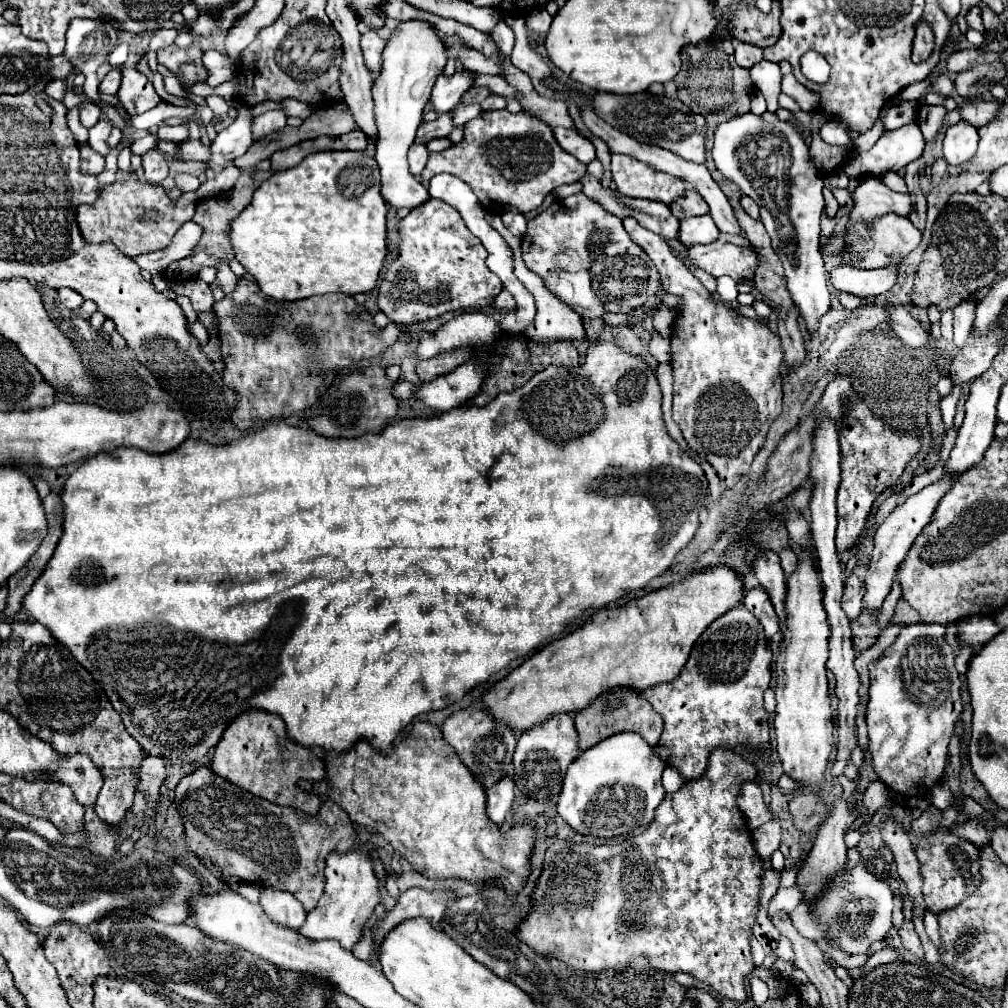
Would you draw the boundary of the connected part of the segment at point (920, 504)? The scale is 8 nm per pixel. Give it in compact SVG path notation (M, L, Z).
M943 477L941 481L927 485L925 489L921 489L917 495L911 495L903 505L897 505L887 517L885 521L879 525L877 535L875 535L875 547L873 547L873 557L865 575L865 595L863 595L863 609L867 609L869 613L879 611L885 597L891 591L893 579L895 579L895 571L899 569L899 563L905 559L907 551L911 549L915 537L921 533L921 529L929 523L931 515L937 509L937 503L941 501L941 497L947 493L947 489L955 483L955 477Z

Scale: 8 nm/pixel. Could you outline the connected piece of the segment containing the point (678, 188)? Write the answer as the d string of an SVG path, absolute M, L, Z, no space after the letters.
M613 155L611 171L615 187L629 197L651 197L669 205L675 197L685 193L685 181L669 173L655 173L649 165L627 155Z

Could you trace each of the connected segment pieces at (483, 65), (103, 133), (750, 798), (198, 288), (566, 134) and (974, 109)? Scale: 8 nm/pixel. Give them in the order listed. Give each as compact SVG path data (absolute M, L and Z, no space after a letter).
M459 51L459 63L463 65L463 69L467 71L477 71L477 73L491 73L491 75L499 75L499 65L497 65L499 57L487 59L477 51Z
M101 117L99 123L89 129L89 145L91 145L97 153L101 153L101 155L107 155L107 153L109 153L105 141L107 141L111 129L113 129L113 123L111 123L107 117Z
M745 781L741 785L741 791L737 795L737 807L747 817L747 825L751 831L771 819L771 811L763 803L763 793L757 787L757 783L753 783L753 781Z
M189 279L189 281L173 283L173 289L175 289L177 295L187 295L197 313L211 311L213 303L215 303L209 285L205 281L201 281L201 279Z
M559 127L559 129L553 129L553 133L555 133L555 139L559 141L559 145L567 153L571 153L573 157L577 157L581 163L589 165L595 159L595 147L593 147L593 143L587 137L583 137L579 131Z
M973 99L973 101L965 101L961 107L959 107L959 113L961 113L961 119L969 121L971 125L975 127L983 127L987 125L999 111L999 105L997 103L987 103L987 101L979 101L979 99Z

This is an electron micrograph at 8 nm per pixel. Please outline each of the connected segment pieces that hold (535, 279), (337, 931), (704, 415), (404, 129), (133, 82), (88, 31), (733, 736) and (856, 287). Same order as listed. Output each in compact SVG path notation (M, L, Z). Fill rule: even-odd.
M487 213L485 215L487 217L487 223L495 229L495 231L499 231L501 233L501 237L507 241L507 245L511 247L511 251L513 251L513 259L515 259L515 277L533 293L533 297L535 297L535 305L537 305L537 315L535 315L535 319L533 319L533 323L529 325L529 329L525 329L525 336L530 341L535 341L537 343L553 343L555 341L564 340L564 341L573 341L574 339L585 339L585 329L583 329L583 323L581 323L581 317L575 313L575 311L571 311L571 309L567 309L567 305L563 305L553 293L549 293L549 289L543 285L543 281L541 281L541 277L539 275L535 275L535 273L531 273L529 269L525 269L525 265L523 265L523 259L521 259L521 245L519 245L519 237L515 237L505 225L503 225L503 221L501 221L501 217L497 215L497 213Z
M359 845L359 849L353 849L351 853L339 855L331 853L327 857L327 867L325 867L325 893L321 895L317 907L307 913L305 925L299 929L299 933L307 939L335 939L341 943L343 949L351 949L361 933L363 925L375 911L379 903L379 885L377 885L377 875L373 873L369 851L371 845Z
M633 217L623 219L625 231L629 237L651 257L655 263L659 275L661 275L661 287L665 293L679 297L677 317L673 323L673 335L671 337L671 367L673 367L673 421L679 425L687 445L705 461L713 465L717 471L717 477L725 483L727 489L735 487L741 475L745 475L751 467L753 457L763 447L765 435L771 427L771 423L777 419L782 411L783 392L781 378L781 364L783 363L783 349L781 341L771 329L761 323L747 317L741 317L735 309L727 307L723 301L715 299L699 279L693 277L693 273L687 269L683 261L679 261L663 237L657 233L651 233L643 229Z
M419 19L403 21L395 27L391 39L385 45L381 73L373 81L371 93L375 101L377 121L377 153L375 159L381 169L381 193L391 207L417 207L429 199L427 189L411 177L407 165L407 151L413 145L415 131L423 121L423 109L431 99L431 89L447 63L445 43L437 35L437 29Z
M125 67L121 71L123 71L123 81L117 93L117 101L127 115L133 117L145 113L161 103L161 97L155 93L153 83L143 73L139 73L135 67L129 69Z
M75 19L67 29L65 57L75 69L81 69L85 79L83 91L89 99L99 99L97 93L97 67L107 61L109 53L115 49L117 29L95 29L95 19ZM93 93L97 97L93 97Z
M745 607L731 609L703 631L679 677L643 691L643 697L665 719L665 731L655 751L667 765L679 767L687 781L705 775L709 755L717 747L735 749L741 745L759 753L761 763L775 765L763 707L763 693L769 683L771 649L763 627Z
M899 263L883 269L855 269L851 265L839 265L831 271L831 283L837 291L847 291L859 297L877 297L887 293L897 283Z

